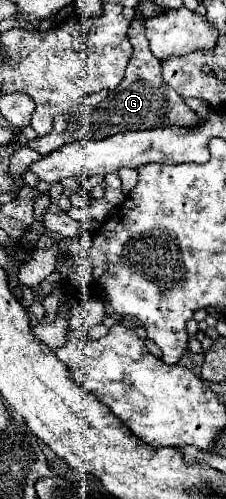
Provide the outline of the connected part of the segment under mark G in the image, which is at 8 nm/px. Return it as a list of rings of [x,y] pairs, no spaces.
[[[136,17],[128,27],[128,37],[134,47],[134,55],[130,57],[126,77],[122,79],[120,87],[116,87],[100,105],[80,105],[72,111],[66,111],[62,115],[56,115],[54,129],[46,137],[38,137],[34,141],[28,141],[28,147],[34,149],[40,155],[48,155],[54,149],[60,149],[76,139],[106,139],[108,135],[116,135],[118,131],[138,131],[138,129],[152,129],[152,127],[166,127],[166,125],[184,125],[192,127],[200,119],[190,111],[190,107],[182,101],[182,97],[168,87],[162,79],[162,67],[160,59],[156,59],[148,47],[146,37],[146,19]]]

